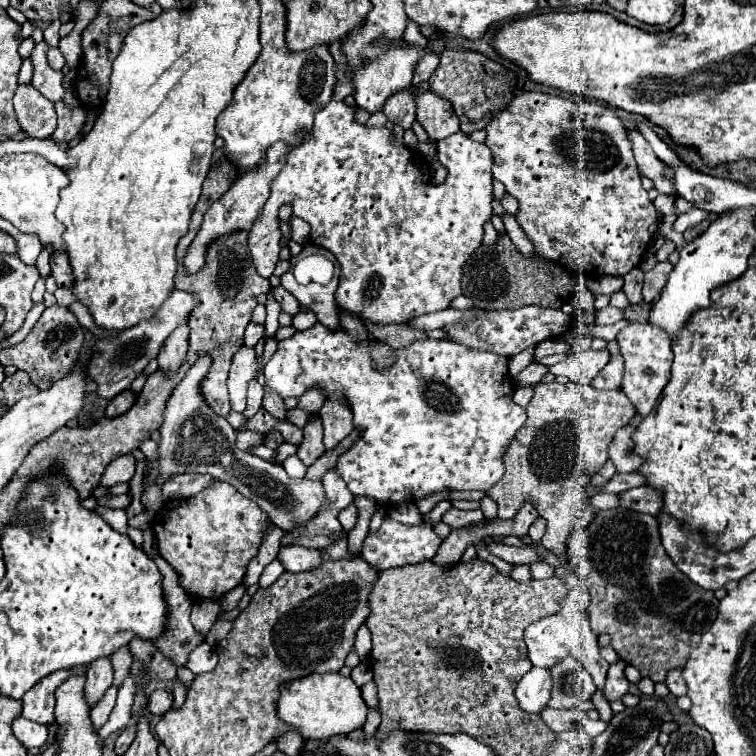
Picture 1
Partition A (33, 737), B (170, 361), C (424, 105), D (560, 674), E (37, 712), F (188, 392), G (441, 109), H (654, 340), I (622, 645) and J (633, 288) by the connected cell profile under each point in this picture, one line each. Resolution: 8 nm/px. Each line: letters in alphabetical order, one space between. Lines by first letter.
A
B
C G
D
E
F
H
I
J

